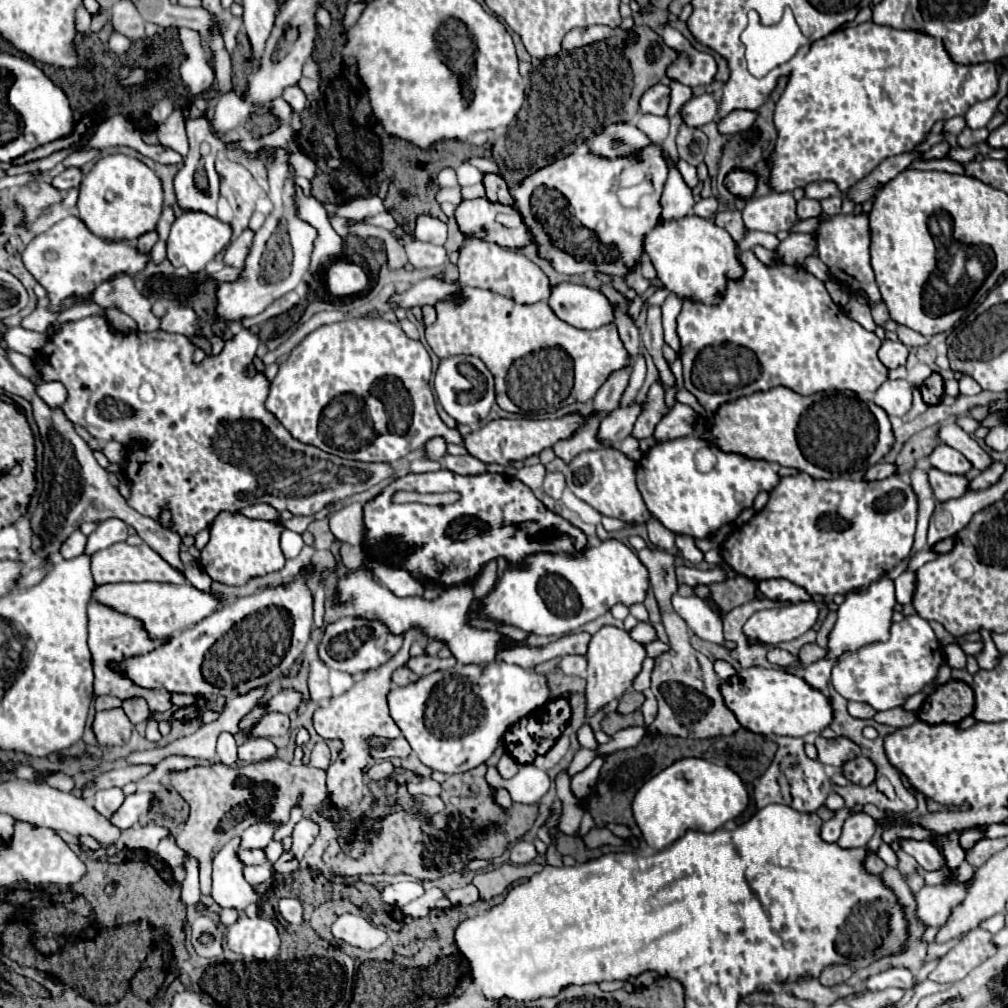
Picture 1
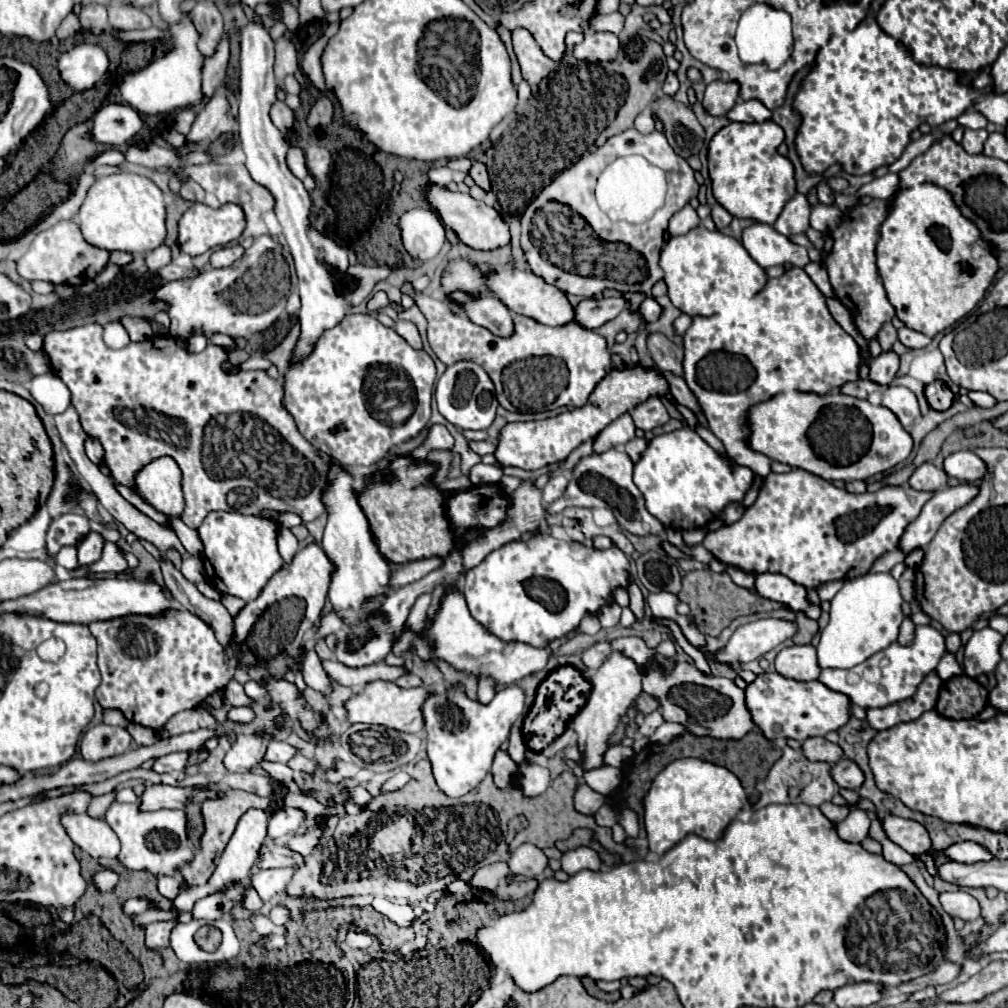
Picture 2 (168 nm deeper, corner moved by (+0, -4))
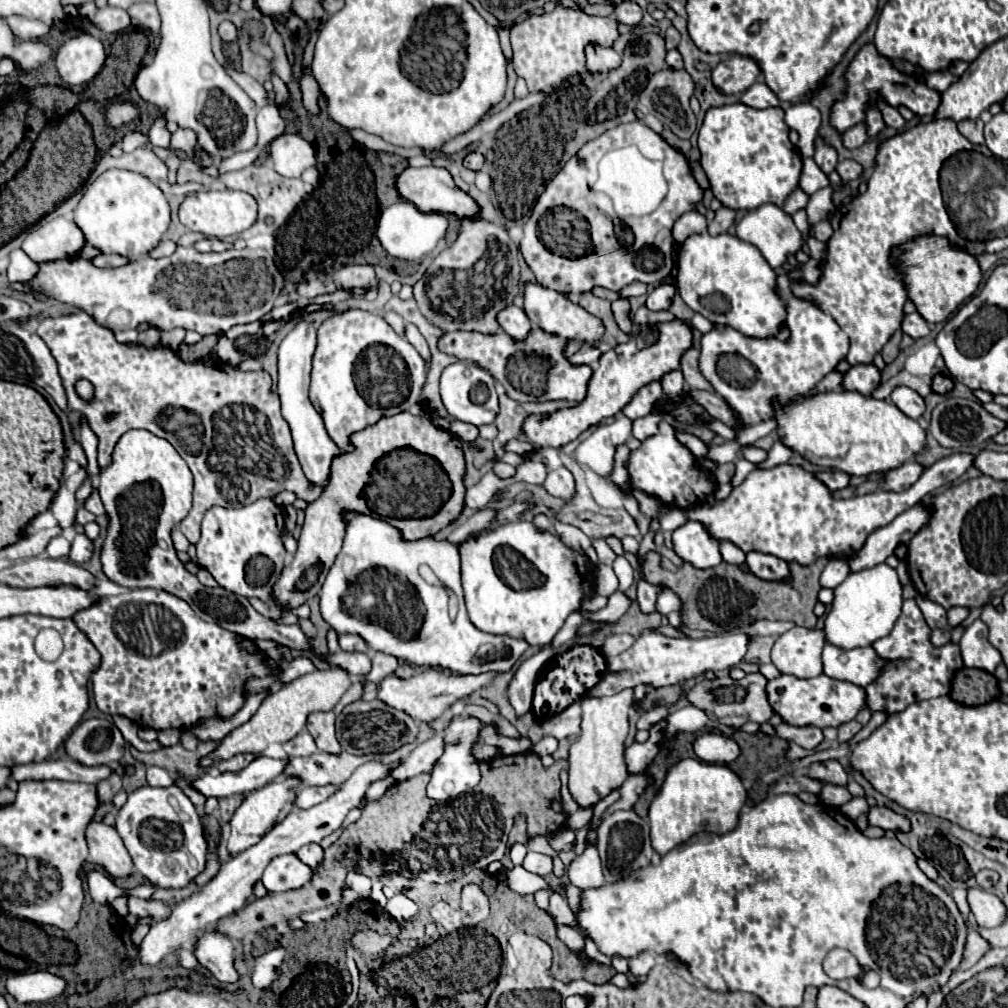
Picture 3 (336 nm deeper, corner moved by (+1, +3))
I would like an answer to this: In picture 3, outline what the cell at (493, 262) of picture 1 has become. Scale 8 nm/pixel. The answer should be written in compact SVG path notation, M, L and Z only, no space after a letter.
M537 283L523 285L523 309L533 325L541 327L547 333L557 333L565 339L579 339L591 345L599 345L599 337L603 335L603 325L597 317L589 315L581 305L573 303L565 293L545 289L543 285L537 285Z

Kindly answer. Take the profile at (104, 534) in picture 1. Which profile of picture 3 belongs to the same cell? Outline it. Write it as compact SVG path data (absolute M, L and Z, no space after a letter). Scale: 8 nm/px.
M77 533L73 543L71 543L71 551L69 551L69 559L73 563L87 563L93 555L93 541L89 537L85 537L85 533Z

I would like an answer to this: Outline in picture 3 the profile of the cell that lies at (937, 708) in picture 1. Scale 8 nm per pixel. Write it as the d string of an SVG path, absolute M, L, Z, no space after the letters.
M963 667L951 681L951 699L961 705L983 705L1001 695L997 679L981 669Z

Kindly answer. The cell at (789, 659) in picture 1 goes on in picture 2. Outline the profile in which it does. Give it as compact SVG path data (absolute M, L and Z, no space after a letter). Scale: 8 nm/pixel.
M804 644L804 646L790 646L778 652L776 656L776 672L792 678L792 680L800 680L800 682L810 682L810 680L818 680L820 676L820 666L818 666L818 656L816 656L816 648L812 644Z

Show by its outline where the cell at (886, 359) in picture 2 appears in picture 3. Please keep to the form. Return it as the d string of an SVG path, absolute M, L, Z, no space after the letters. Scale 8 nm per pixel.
M873 363L855 365L845 373L843 387L859 391L861 395L871 395L871 391L881 383L881 371Z

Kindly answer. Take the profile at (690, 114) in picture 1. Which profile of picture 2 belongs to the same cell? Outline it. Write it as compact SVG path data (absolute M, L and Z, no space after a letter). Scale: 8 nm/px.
M714 80L706 86L706 94L704 94L704 108L706 112L710 112L712 116L724 116L738 98L740 92L740 84L738 82L724 82L724 80Z

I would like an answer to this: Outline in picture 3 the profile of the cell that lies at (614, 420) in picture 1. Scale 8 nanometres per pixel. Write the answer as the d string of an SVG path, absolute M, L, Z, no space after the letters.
M529 459L517 467L515 479L541 485L545 481L545 475L547 475L547 465L541 459Z

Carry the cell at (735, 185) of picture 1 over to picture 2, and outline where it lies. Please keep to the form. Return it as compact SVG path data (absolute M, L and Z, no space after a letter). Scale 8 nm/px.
M766 120L762 124L746 124L746 122L730 122L720 128L708 144L708 174L712 180L712 194L716 202L726 208L736 218L750 218L764 224L774 224L780 216L784 204L796 194L796 178L794 178L794 164L778 152L778 146L784 142L784 130Z

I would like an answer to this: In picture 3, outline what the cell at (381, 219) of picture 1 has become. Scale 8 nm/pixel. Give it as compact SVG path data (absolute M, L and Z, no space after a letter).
M533 327L525 341L515 341L507 333L479 333L479 331L445 331L437 347L439 351L457 357L467 363L477 363L485 371L489 371L513 397L515 401L583 401L587 393L587 383L591 379L589 365L573 365L565 357L565 347L569 341L565 337L557 337L553 333L545 333L539 327Z

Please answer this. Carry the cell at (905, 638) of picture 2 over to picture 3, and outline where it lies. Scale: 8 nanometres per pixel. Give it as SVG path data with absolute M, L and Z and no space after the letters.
M915 599L903 601L903 613L899 615L893 631L887 637L873 643L875 651L881 657L889 659L891 663L885 667L883 675L879 675L879 679L865 689L867 707L871 711L883 711L887 715L895 715L907 709L911 703L949 693L953 673L963 667L959 645L947 643L943 647L933 647L929 643L929 631L931 629L925 623L923 613L917 607Z

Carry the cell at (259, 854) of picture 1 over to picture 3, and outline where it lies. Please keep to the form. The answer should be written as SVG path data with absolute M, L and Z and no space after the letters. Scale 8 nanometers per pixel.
M305 845L305 847L301 847L297 853L297 859L301 861L301 863L305 863L305 865L309 865L311 869L315 869L317 865L319 865L319 861L323 859L323 849L319 847L319 845Z

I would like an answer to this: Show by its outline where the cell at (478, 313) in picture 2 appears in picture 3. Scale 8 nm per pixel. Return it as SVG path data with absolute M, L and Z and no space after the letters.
M507 305L505 309L501 309L497 313L497 323L513 339L525 339L531 331L531 321L527 319L525 311L517 305Z

